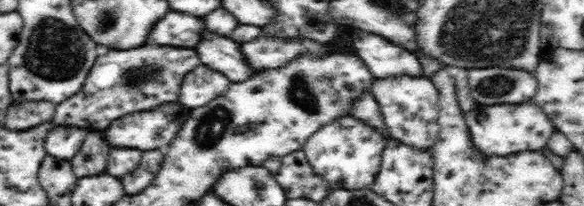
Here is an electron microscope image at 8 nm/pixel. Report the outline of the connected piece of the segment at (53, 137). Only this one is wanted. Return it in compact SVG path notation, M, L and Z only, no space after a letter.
M54 126L48 132L44 146L47 154L60 160L68 160L72 156L76 156L76 152L80 150L80 146L86 140L86 130L82 128L70 128L70 126Z

